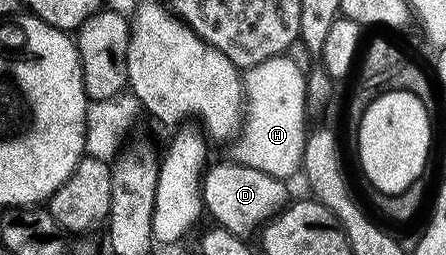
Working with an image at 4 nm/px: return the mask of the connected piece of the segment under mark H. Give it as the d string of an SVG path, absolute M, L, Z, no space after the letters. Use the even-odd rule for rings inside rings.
M277 55L262 61L245 70L243 74L244 118L242 129L233 142L231 160L248 165L260 172L268 173L278 179L291 178L291 174L299 170L302 164L303 147L308 134L308 114L306 109L306 76L305 70L290 55Z

